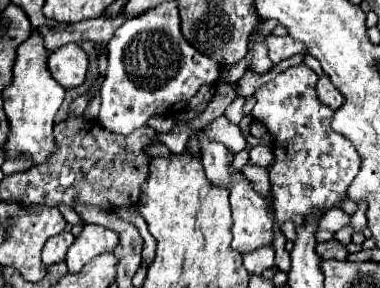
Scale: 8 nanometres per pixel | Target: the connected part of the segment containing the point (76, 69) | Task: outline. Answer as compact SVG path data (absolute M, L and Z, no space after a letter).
M67 43L65 47L59 47L49 53L47 67L49 73L65 87L79 87L87 73L87 53L77 43Z

